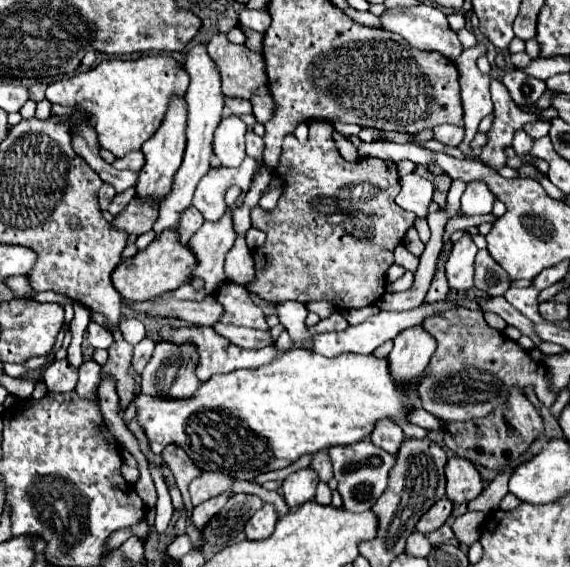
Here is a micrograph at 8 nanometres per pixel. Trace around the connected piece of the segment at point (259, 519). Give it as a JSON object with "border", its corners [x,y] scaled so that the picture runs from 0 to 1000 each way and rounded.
{"border":[[[463,889],[428,928],[432,952],[460,952],[470,949],[481,938],[481,928],[488,921],[488,910],[474,889]]]}

